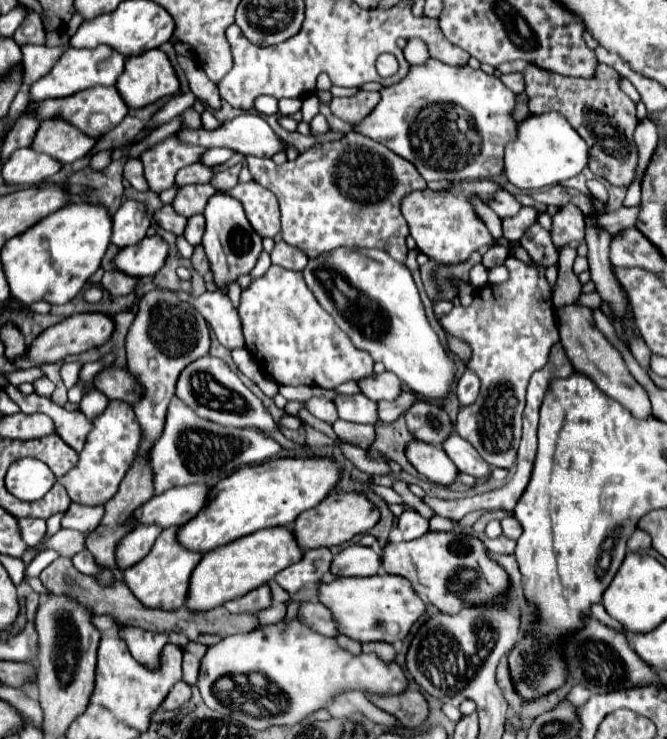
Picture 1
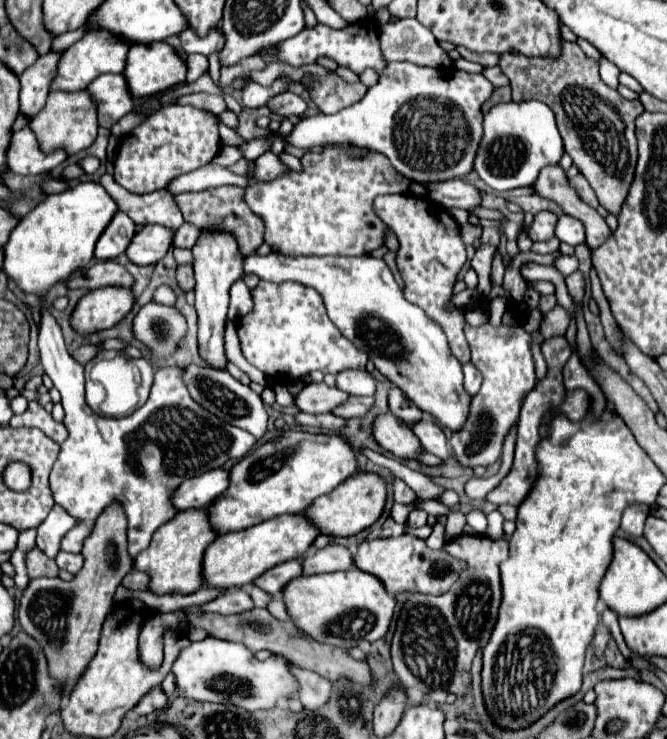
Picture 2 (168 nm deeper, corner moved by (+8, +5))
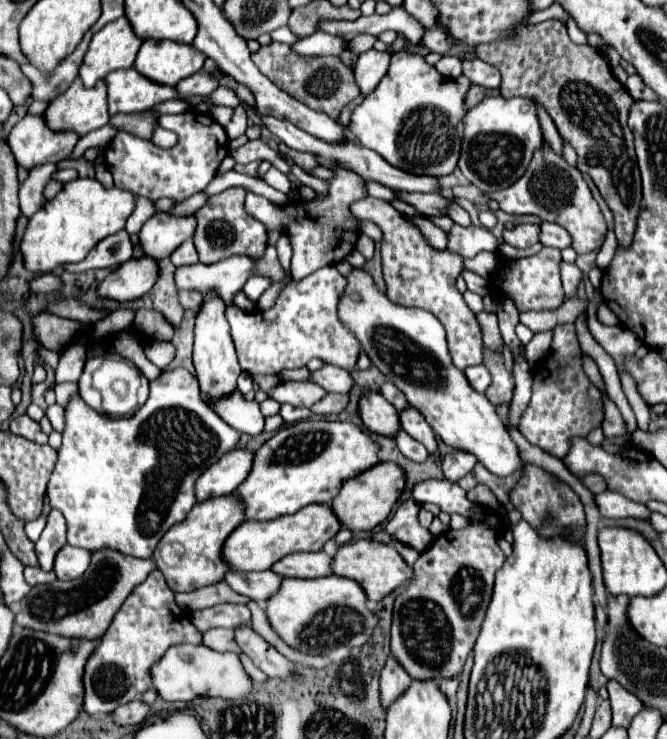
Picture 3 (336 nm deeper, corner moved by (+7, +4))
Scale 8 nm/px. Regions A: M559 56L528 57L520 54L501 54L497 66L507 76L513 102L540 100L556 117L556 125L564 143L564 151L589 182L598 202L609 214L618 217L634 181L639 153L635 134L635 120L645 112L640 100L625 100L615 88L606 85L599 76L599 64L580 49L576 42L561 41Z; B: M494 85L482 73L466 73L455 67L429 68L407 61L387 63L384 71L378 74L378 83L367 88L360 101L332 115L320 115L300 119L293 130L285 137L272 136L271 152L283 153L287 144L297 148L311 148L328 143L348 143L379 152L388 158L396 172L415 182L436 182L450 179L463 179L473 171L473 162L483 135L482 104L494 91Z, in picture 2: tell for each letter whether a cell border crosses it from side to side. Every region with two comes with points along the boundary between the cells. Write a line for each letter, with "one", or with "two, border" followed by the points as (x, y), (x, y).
A: one
B: one

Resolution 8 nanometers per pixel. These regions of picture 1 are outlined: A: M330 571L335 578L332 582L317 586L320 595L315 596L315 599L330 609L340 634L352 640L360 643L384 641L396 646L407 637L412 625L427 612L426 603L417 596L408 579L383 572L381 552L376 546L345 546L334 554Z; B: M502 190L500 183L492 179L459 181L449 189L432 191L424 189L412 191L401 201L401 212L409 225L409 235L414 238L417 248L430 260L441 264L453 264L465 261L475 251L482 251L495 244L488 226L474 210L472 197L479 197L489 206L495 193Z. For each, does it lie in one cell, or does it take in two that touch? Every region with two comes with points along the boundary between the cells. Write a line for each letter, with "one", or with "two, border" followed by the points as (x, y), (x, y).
A: two, border (382, 572), (364, 576), (337, 575), (335, 577)
B: one

